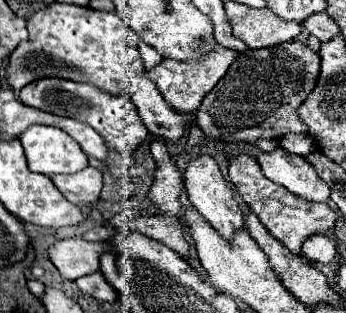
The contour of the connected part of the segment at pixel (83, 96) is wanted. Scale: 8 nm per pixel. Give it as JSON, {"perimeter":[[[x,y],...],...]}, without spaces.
{"perimeter":[[[39,79],[23,87],[19,93],[19,99],[25,105],[31,105],[35,109],[43,109],[47,113],[73,117],[73,119],[89,123],[95,131],[103,135],[105,143],[113,151],[119,151],[123,155],[133,155],[137,145],[147,137],[147,135],[135,135],[135,111],[133,111],[133,101],[129,97],[103,93],[87,83],[75,83],[65,79]]]}

